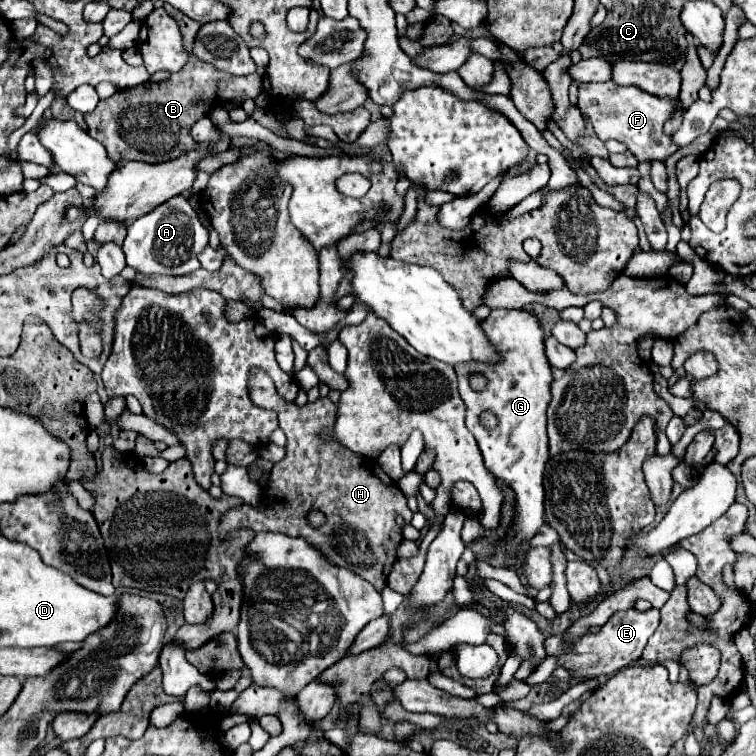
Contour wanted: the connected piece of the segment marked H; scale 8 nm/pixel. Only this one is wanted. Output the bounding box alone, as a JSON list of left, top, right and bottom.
[221,369,411,589]

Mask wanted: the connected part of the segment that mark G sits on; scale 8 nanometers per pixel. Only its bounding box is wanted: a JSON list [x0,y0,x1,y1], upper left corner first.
[455,309,560,569]

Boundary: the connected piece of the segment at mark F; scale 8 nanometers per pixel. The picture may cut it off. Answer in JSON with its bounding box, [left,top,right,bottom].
[577,81,679,161]

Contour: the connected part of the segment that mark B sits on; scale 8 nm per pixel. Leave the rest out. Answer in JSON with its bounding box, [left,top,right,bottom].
[85,5,261,163]

